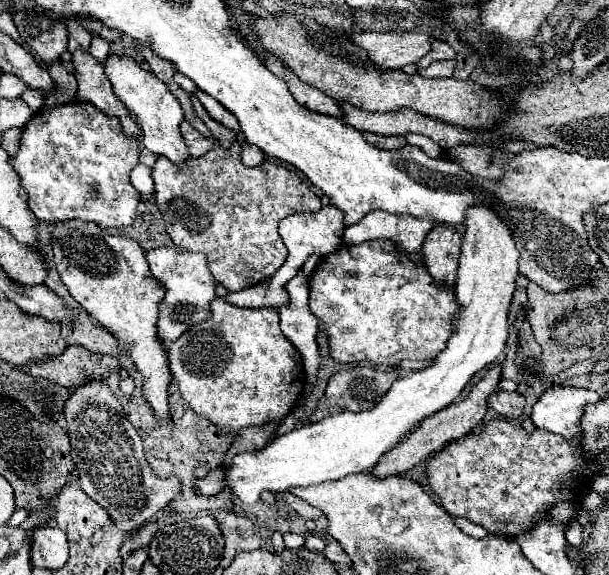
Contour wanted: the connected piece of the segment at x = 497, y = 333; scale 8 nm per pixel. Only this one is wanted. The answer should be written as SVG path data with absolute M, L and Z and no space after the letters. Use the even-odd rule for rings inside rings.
M471 205L467 209L465 215L465 235L463 235L463 247L461 247L461 255L459 255L459 269L457 269L457 281L455 281L455 297L457 303L461 305L461 311L455 319L455 333L451 335L451 339L447 341L445 351L441 351L433 365L421 371L413 371L413 373L403 373L403 377L399 377L391 389L387 391L387 395L371 409L371 411L341 411L337 415L331 415L323 421L305 425L301 429L293 429L285 435L279 435L275 439L271 439L271 443L267 443L263 449L257 451L243 451L239 455L233 457L231 465L225 467L225 487L231 489L231 493L247 505L253 505L259 501L263 491L271 491L271 493L283 493L289 491L291 487L303 485L319 485L323 481L335 481L335 479L343 479L351 473L365 473L371 467L377 465L379 457L389 451L391 447L395 447L413 427L419 425L421 419L445 409L449 403L453 403L459 393L463 391L463 387L469 383L469 379L481 371L485 365L493 363L497 359L497 355L505 349L505 339L507 339L507 311L513 299L513 291L515 291L515 281L519 275L519 251L515 247L515 241L511 237L509 227L503 223L503 219L499 219L499 215L485 207L485 205Z

